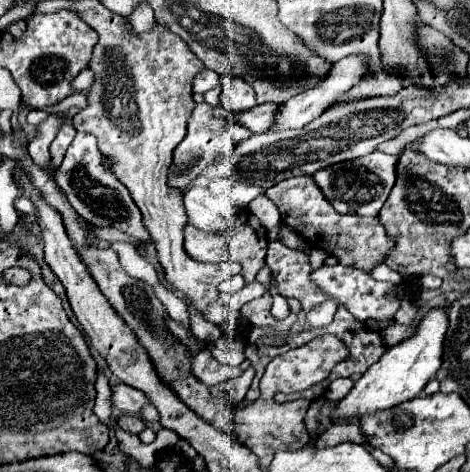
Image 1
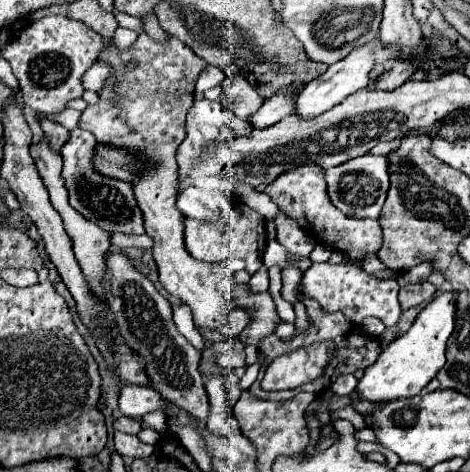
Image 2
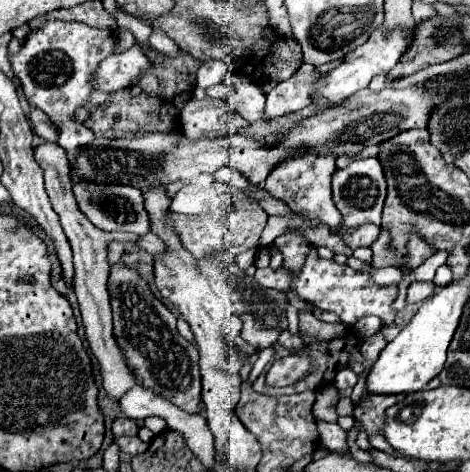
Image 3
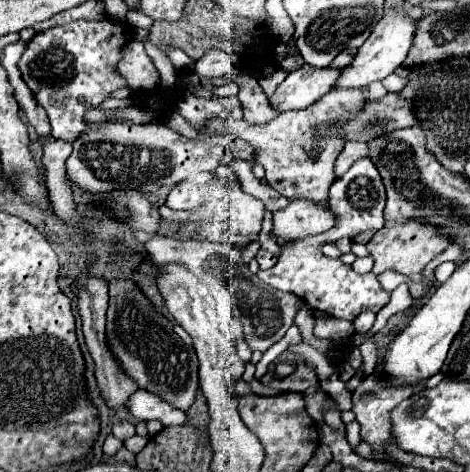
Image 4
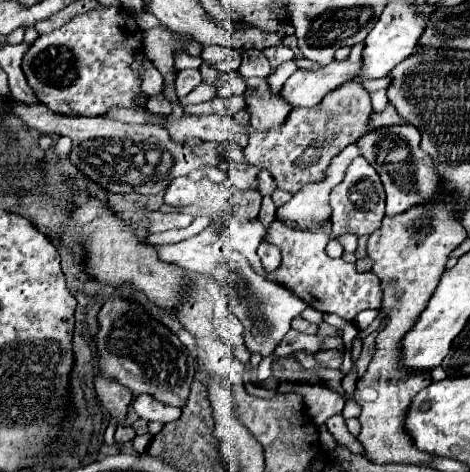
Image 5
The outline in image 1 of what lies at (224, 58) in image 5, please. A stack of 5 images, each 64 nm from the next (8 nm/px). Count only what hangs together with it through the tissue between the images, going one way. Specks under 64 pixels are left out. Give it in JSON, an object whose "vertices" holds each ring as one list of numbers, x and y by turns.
{"vertices":[[202,70,202,72,196,74,194,80,192,80,192,92,194,92,194,94,204,94,204,92,216,88,218,82,220,82,220,76,218,76,216,72]]}

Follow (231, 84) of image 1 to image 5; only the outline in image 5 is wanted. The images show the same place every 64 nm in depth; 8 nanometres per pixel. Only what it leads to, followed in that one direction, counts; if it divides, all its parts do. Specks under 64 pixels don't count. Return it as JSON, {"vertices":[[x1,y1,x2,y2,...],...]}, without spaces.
{"vertices":[[242,78,246,82,246,108,250,112,250,126,256,130,268,130,274,126,280,126,290,108,280,100,280,96,274,96,266,84,266,78]]}

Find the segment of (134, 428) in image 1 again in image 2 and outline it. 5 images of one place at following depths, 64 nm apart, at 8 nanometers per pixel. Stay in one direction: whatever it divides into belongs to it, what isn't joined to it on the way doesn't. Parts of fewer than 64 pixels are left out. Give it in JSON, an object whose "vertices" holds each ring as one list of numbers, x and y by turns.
{"vertices":[[120,416,114,422,114,428,122,430,122,432,128,432,128,434,138,434,142,430,142,424,140,424,140,420,134,420,134,418,128,418,128,416]]}

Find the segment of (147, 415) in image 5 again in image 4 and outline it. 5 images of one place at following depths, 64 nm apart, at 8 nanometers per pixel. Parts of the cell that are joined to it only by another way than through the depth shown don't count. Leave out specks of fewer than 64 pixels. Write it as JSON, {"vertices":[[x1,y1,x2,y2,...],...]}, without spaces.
{"vertices":[[136,390,128,400,126,400,126,410,138,420,138,422,148,422,148,420,160,420,164,426,182,426,188,422,186,412,170,406,164,402,160,396,148,392,148,390]]}

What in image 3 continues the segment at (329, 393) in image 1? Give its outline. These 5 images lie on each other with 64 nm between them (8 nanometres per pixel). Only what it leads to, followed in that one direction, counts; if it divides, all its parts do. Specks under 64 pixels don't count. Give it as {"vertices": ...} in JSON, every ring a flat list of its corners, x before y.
{"vertices":[[346,368,346,370,340,370,338,374,336,374,336,378,334,378,334,386,336,386,336,390,348,390,348,388,352,388,354,384,356,384,356,380,358,380,358,376,350,370,350,368]]}

